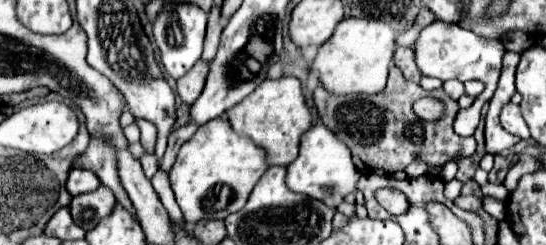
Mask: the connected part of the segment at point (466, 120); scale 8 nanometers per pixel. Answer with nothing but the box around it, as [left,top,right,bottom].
[415,20,505,136]

